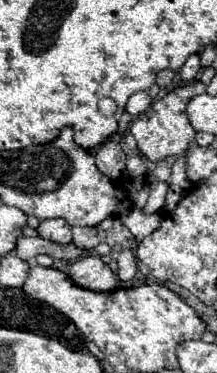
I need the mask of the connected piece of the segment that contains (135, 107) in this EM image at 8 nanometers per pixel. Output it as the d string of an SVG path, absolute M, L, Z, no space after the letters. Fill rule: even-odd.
M135 92L135 94L129 98L125 110L127 110L131 116L139 116L139 114L143 114L143 112L147 110L147 106L149 106L149 94L147 94L147 92Z

